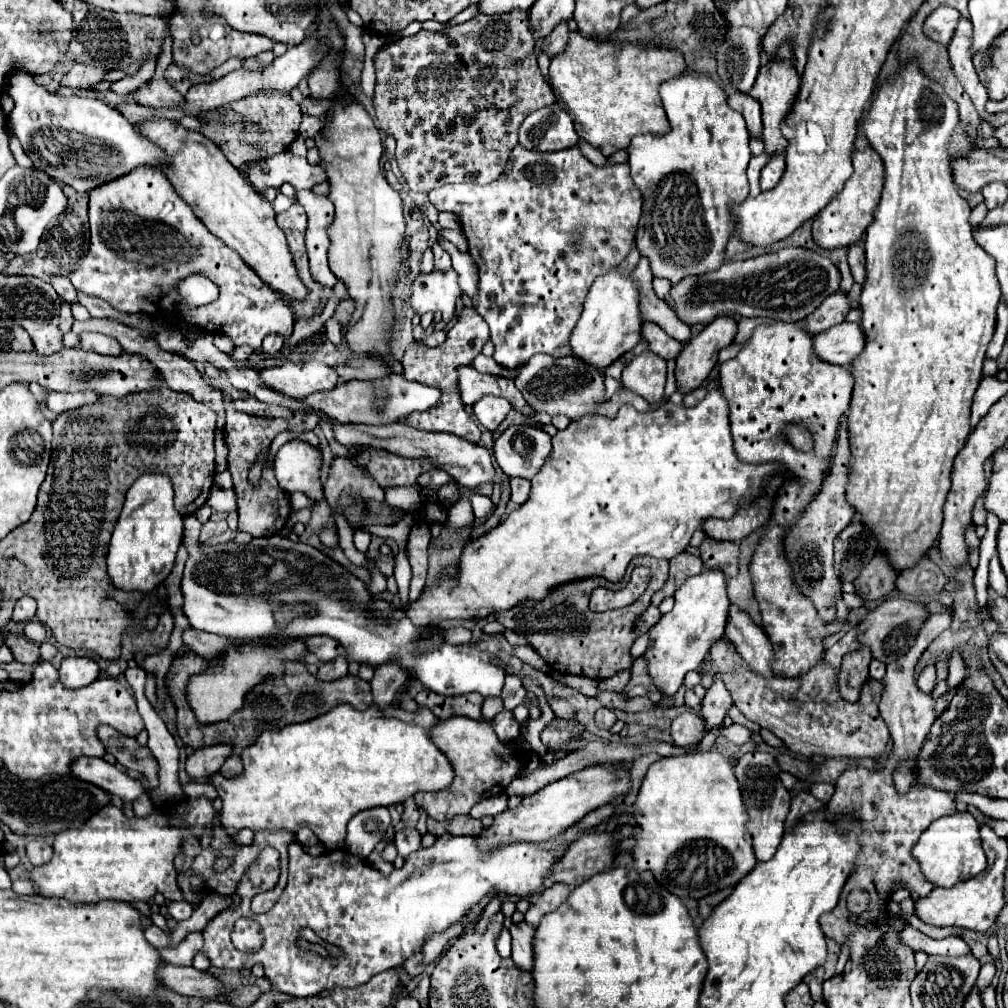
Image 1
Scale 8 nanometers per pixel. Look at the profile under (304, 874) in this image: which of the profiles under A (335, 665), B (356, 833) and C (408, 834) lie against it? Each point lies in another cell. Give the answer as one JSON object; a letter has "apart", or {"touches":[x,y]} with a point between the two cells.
{"A":"apart","B":{"touches":[354,855]},"C":{"touches":[413,853]}}

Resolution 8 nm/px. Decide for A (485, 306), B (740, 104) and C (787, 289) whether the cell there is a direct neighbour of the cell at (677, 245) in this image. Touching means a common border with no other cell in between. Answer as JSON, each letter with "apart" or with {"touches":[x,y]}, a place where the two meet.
{"A":{"touches":[641,202]},"B":{"touches":[740,113]},"C":{"touches":[697,274]}}

